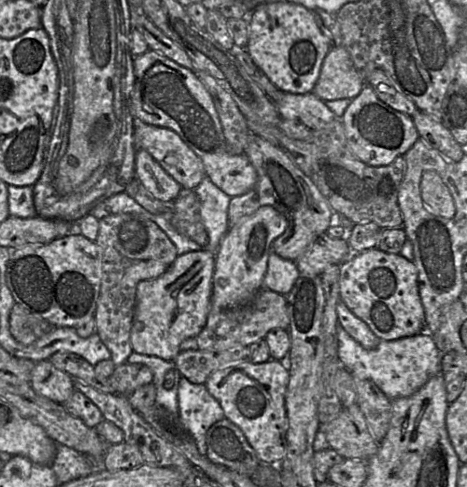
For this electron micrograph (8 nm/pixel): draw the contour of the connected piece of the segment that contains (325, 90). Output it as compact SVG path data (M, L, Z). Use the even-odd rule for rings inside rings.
M342 45L331 47L325 56L312 92L323 101L353 99L364 85L349 52Z

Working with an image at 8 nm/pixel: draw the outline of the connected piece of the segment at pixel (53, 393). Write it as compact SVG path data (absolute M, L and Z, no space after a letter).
M49 360L35 363L30 384L38 395L59 404L64 404L74 391L74 379L64 371L57 369Z

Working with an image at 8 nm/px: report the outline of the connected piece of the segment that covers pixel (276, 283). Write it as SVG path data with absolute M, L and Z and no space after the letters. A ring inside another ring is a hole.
M272 251L268 259L263 287L286 296L300 276L296 261L284 259Z

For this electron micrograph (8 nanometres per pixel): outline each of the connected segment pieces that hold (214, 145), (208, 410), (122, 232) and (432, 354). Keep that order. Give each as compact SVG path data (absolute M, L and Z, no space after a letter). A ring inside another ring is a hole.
M153 50L135 56L133 67L135 84L130 104L137 122L176 132L201 158L210 180L231 198L250 191L257 172L246 153L229 151L213 98L196 73Z
M181 376L178 409L181 422L195 439L200 453L205 455L206 433L214 423L225 418L223 408L205 384L194 384Z
M113 214L99 220L98 236L94 242L101 252L101 288L94 315L95 333L110 351L110 359L114 364L123 365L133 352L131 328L135 312L136 287L141 281L156 279L163 275L177 258L177 249L156 223L137 214Z
M337 322L337 340L338 358L353 378L371 380L390 400L414 394L429 379L441 374L441 358L444 354L439 351L434 338L426 331L397 340L380 341L376 348L368 350L354 340Z

